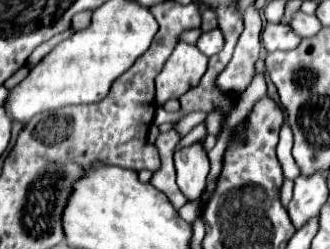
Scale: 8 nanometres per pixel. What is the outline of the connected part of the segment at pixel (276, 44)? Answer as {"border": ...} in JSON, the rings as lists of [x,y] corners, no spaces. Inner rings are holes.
{"border":[[[267,23],[261,33],[261,43],[267,53],[273,53],[277,49],[289,51],[301,43],[301,37],[287,23]]]}

